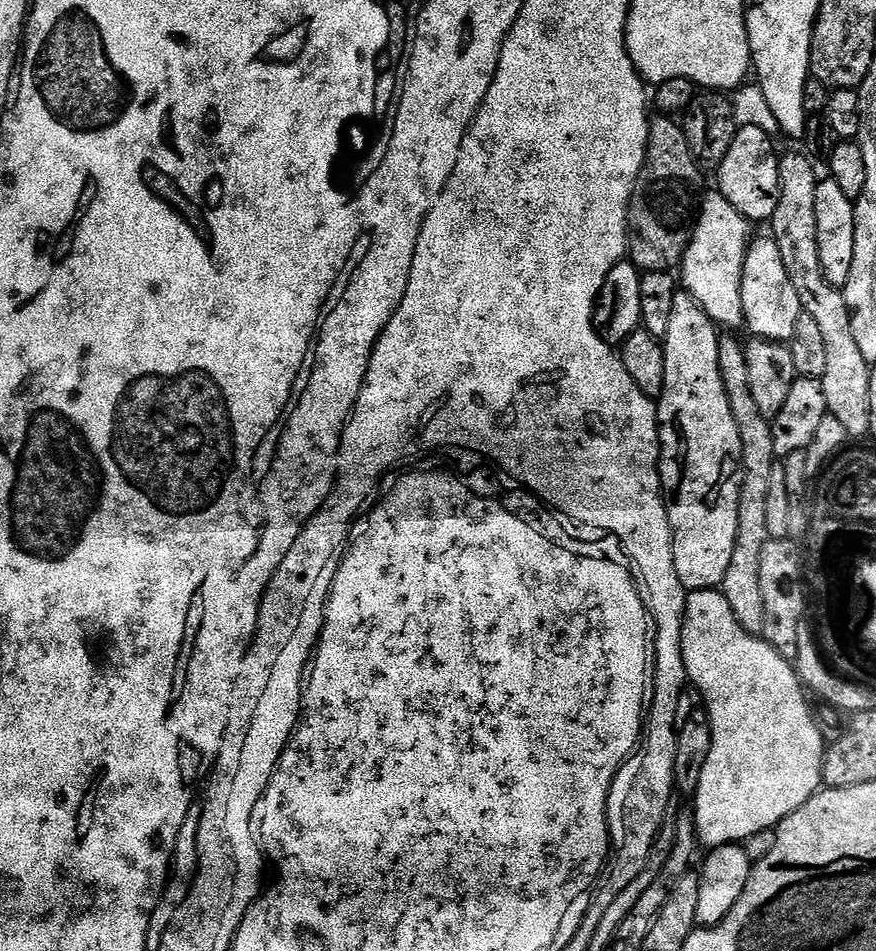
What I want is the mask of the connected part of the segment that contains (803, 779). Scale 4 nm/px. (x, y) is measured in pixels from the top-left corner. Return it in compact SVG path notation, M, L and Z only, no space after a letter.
M710 588L692 590L688 593L686 610L684 611L684 625L682 626L682 658L686 662L686 670L691 687L697 688L704 699L704 706L708 710L710 726L712 727L712 745L710 754L706 758L706 766L702 766L702 782L698 782L698 790L694 797L694 819L696 821L696 838L705 849L721 848L723 844L740 844L748 842L751 836L759 832L775 829L784 823L785 818L792 815L794 810L805 807L808 801L821 791L824 779L824 754L826 739L820 733L814 717L808 713L808 704L804 701L805 689L800 683L800 677L793 665L778 650L771 648L760 636L751 636L747 630L734 618L734 610L730 610L730 602L726 602L723 591Z

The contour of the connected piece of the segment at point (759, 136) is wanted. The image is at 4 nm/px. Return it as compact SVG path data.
M754 126L737 128L734 134L734 142L730 142L730 150L726 150L726 158L722 158L720 167L715 169L714 176L718 183L718 191L750 222L756 220L771 221L774 210L778 210L778 198L780 197L780 157L776 152L773 137L766 134L766 130L758 130Z

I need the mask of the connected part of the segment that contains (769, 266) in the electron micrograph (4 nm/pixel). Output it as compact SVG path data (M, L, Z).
M757 235L748 246L742 270L742 310L747 331L752 331L753 337L781 342L791 340L802 309L794 285L790 283L790 274L786 274L786 266L782 266L782 253L771 235Z

